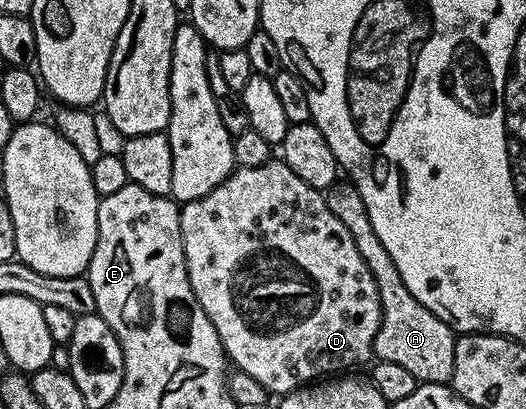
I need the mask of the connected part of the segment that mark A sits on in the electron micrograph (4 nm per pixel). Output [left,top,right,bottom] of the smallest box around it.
[324,178,454,385]

